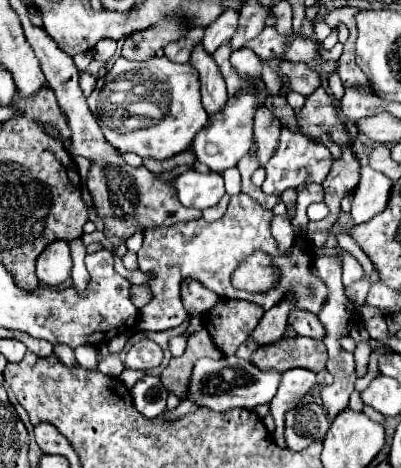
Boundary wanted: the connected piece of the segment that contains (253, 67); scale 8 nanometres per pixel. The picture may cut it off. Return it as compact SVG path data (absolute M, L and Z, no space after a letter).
M240 48L236 52L232 52L230 56L232 66L238 70L238 74L242 78L246 78L244 74L252 74L254 78L260 78L260 70L262 70L262 60L248 48Z

